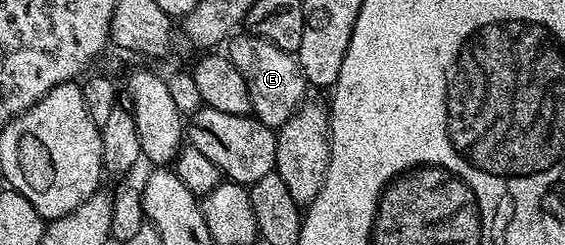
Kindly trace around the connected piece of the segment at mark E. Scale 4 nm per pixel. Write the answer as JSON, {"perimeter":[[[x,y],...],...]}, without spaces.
{"perimeter":[[[246,31],[232,36],[230,45],[229,58],[241,73],[241,77],[245,79],[245,86],[248,87],[251,100],[250,112],[261,123],[277,131],[295,114],[296,109],[304,104],[303,92],[308,92],[309,89],[307,80],[299,69],[296,54],[281,51],[281,47],[260,37],[253,37]]]}

